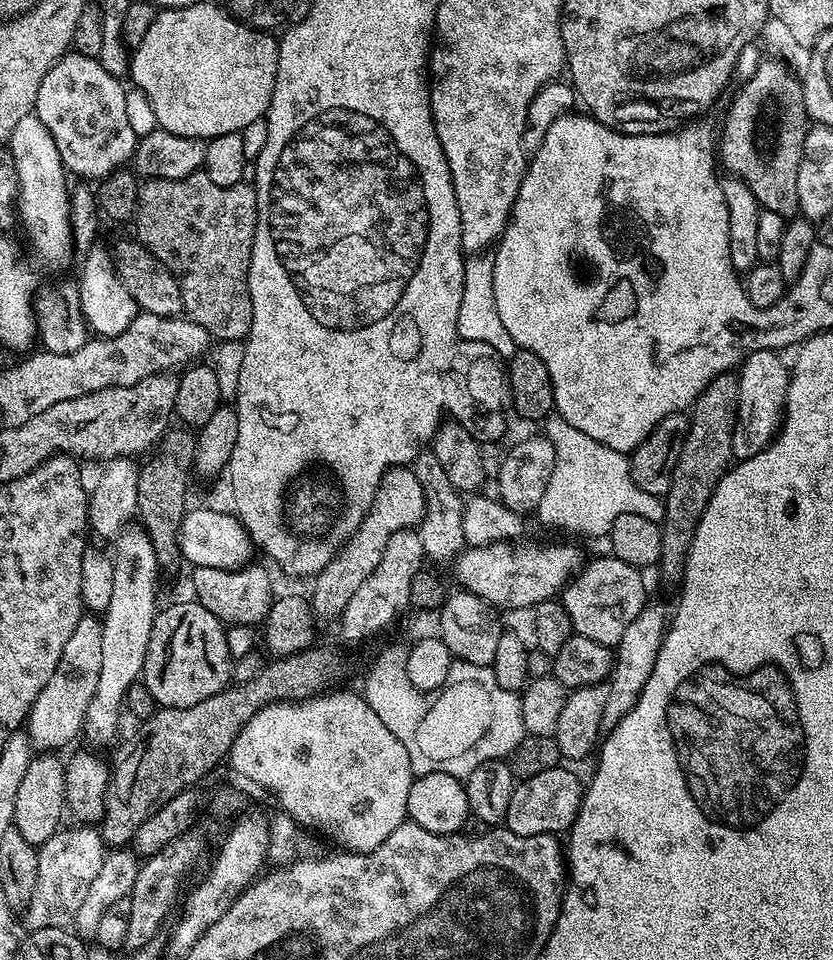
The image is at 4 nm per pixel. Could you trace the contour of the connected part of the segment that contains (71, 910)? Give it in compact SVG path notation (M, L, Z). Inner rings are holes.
M92 826L61 827L38 848L38 882L34 882L34 898L22 913L22 924L28 932L43 928L68 928L81 909L90 882L102 869L106 855L104 837Z

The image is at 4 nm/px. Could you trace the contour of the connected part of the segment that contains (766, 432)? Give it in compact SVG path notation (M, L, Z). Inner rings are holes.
M777 351L752 352L739 369L739 410L734 430L733 457L737 461L752 458L775 440L783 424L784 407L788 401L790 370Z

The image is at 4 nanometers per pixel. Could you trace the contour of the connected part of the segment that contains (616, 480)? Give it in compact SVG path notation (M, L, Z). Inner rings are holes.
M559 414L549 416L542 428L554 446L556 459L554 474L550 474L550 483L546 485L546 494L542 494L538 509L542 523L552 528L565 528L568 532L582 532L586 536L607 537L618 514L642 514L642 518L663 521L661 497L638 488L631 476L629 457L621 449L594 442L590 434L574 430L574 426Z

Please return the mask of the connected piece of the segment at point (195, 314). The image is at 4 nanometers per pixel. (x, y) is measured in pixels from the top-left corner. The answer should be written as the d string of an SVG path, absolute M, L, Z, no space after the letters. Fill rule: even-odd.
M203 170L177 180L145 179L136 203L135 239L172 272L181 288L183 315L208 331L213 341L244 340L251 329L252 302L247 276L251 247L258 225L256 192L245 182L234 186L218 186L206 178Z

